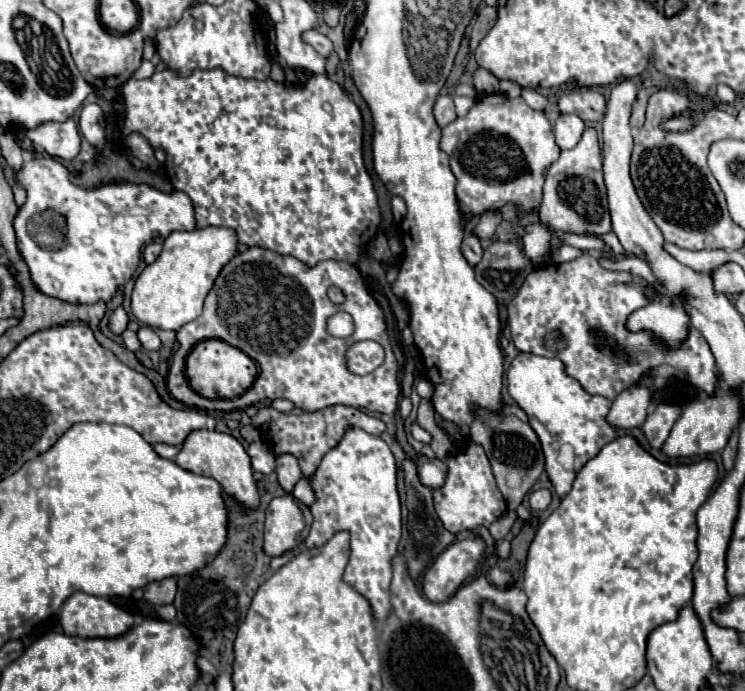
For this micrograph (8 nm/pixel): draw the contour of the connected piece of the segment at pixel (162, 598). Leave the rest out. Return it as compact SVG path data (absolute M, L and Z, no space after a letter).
M174 577L156 581L156 583L148 583L144 587L144 599L150 601L150 603L154 603L154 605L172 603L174 595L176 595L176 579Z

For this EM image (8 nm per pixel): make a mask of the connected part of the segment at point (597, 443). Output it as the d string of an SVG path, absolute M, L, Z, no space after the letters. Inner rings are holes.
M520 353L512 361L508 369L508 393L520 405L520 409L526 411L530 427L536 431L542 443L542 451L546 457L546 473L554 485L556 495L562 499L564 495L568 495L576 471L588 459L596 457L600 447L616 439L618 431L606 419L612 401L602 395L592 395L584 391L584 387L564 371L564 363L560 359L538 357L532 353ZM564 443L574 447L574 471L566 471L560 463L556 463L558 449Z

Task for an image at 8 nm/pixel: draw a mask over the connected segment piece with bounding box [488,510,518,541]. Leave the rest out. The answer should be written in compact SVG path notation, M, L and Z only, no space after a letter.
M508 510L489 527L488 530L491 536L496 541L502 540L504 536L506 536L510 532L510 529L512 528L517 518L518 517L515 511Z

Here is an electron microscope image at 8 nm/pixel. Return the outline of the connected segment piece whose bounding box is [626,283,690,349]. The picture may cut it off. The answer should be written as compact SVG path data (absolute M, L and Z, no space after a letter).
M652 283L646 285L644 295L648 303L628 315L626 329L632 333L650 331L654 339L662 341L666 349L678 349L688 337L690 315L684 307L676 305L684 295L672 295L662 285L662 291Z

